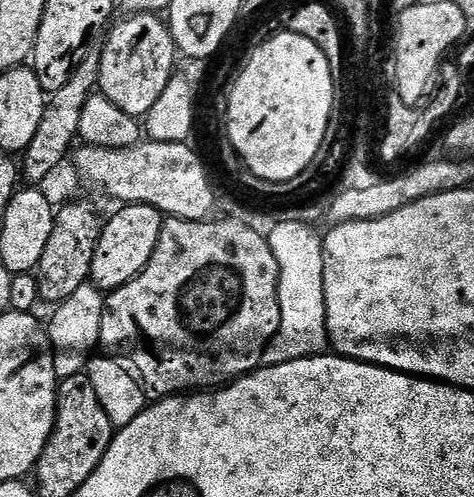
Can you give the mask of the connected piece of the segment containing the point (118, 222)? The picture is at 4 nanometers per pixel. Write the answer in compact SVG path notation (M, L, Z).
M128 203L117 208L111 219L102 225L102 232L92 257L89 282L103 293L109 293L128 285L148 265L156 245L160 241L164 216L152 205Z

